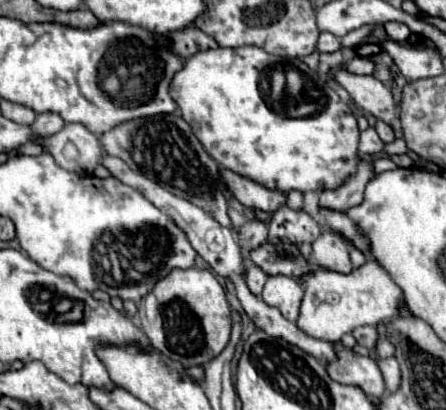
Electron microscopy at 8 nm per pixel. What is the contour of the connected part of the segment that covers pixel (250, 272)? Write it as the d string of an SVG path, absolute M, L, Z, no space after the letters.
M249 263L249 267L247 267L247 287L249 287L249 291L253 293L253 295L261 295L261 289L263 289L263 285L265 285L265 279L267 279L267 275L255 265L255 263Z

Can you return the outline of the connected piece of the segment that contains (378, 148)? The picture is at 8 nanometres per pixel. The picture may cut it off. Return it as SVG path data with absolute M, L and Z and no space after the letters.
M373 127L361 131L361 135L359 135L359 151L369 153L369 155L375 155L375 153L383 151L383 141L379 139L379 135L377 135L377 131Z

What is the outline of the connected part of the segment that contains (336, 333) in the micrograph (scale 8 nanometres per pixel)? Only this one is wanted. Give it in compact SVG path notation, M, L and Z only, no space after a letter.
M367 261L363 267L343 275L325 267L315 267L299 279L303 287L301 315L297 325L315 339L329 339L337 343L345 333L351 333L361 325L377 325L379 321L391 321L399 313L403 291L393 283L389 273L377 263Z

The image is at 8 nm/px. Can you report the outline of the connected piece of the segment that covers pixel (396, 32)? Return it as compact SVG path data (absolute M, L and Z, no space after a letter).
M389 21L389 23L385 23L383 27L385 27L385 31L387 31L389 39L393 39L393 41L399 41L399 43L407 41L407 37L411 35L411 31L409 31L409 27L407 27L405 23L397 23L397 21Z

